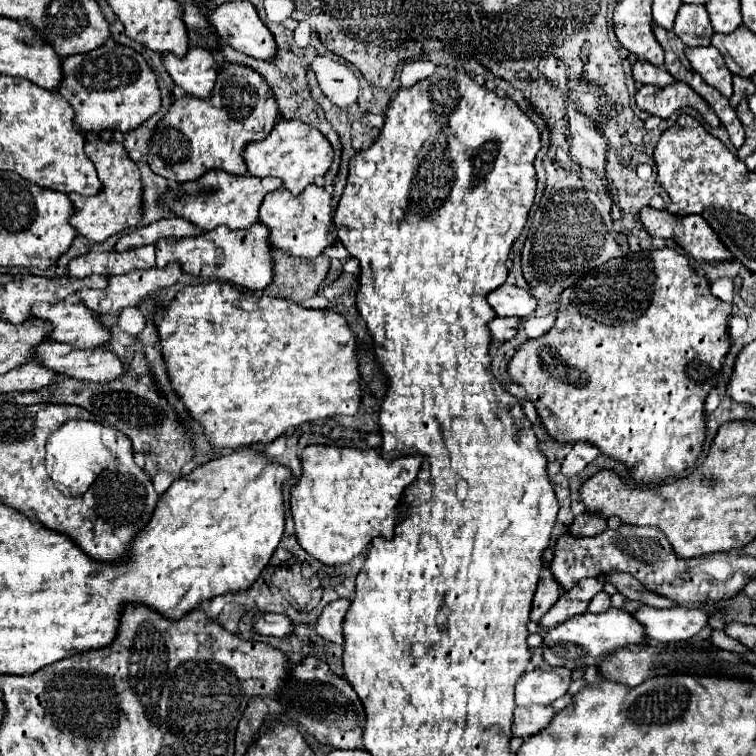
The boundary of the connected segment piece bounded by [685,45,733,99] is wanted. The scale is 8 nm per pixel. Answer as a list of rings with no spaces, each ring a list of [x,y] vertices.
[[[709,45],[709,47],[685,47],[685,57],[689,59],[691,67],[701,73],[707,85],[715,87],[723,97],[731,97],[733,85],[731,85],[731,71],[725,67],[725,61],[721,53]]]

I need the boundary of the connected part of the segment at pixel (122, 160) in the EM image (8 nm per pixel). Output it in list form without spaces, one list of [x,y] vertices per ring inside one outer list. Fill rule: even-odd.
[[[89,141],[85,145],[85,153],[89,155],[91,163],[95,165],[99,179],[103,183],[103,191],[95,197],[83,197],[83,195],[69,195],[75,213],[71,217],[71,225],[87,239],[91,241],[105,241],[107,237],[121,233],[125,229],[137,227],[141,217],[143,217],[143,201],[141,201],[141,193],[143,193],[143,185],[141,185],[141,173],[139,167],[129,159],[125,147],[121,143],[115,141]]]

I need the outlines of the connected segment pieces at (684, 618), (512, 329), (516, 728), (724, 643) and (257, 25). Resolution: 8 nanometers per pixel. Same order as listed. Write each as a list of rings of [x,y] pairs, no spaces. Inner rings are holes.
[[[643,605],[631,615],[643,625],[645,635],[659,643],[687,641],[707,625],[707,613],[695,605],[677,605],[671,609]]]
[[[495,317],[493,321],[489,321],[489,331],[493,335],[493,339],[497,341],[509,341],[515,337],[517,327],[519,327],[519,317]]]
[[[529,705],[517,707],[513,715],[513,737],[527,739],[529,735],[545,729],[553,719],[555,711],[551,705]]]
[[[714,630],[712,635],[709,637],[709,640],[712,644],[717,647],[727,651],[735,652],[738,654],[745,654],[750,652],[747,647],[743,644],[739,643],[735,639],[731,639],[728,635],[726,635],[724,630]]]
[[[249,1],[223,3],[209,11],[209,21],[221,39],[235,51],[259,61],[269,61],[277,53],[273,33],[259,19],[257,9],[249,5]]]

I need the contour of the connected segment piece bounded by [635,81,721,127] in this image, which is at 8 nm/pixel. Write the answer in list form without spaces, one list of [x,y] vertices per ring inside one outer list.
[[[673,83],[667,87],[655,87],[655,85],[643,85],[635,95],[637,107],[649,115],[657,115],[661,119],[667,119],[671,113],[675,113],[681,107],[693,107],[701,113],[701,117],[711,127],[719,127],[719,119],[713,113],[713,109],[707,105],[705,99],[699,99],[699,95],[685,83]]]

